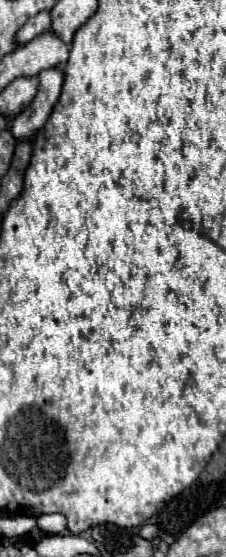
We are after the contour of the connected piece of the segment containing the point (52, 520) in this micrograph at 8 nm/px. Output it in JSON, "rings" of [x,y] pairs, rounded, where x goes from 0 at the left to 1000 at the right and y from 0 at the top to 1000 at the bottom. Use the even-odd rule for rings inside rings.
{"rings":[[[230,921],[230,925],[177,925],[168,932],[168,946],[186,950],[186,953],[204,953],[204,957],[230,957],[230,961],[265,961],[265,957],[283,957],[283,950],[292,950],[292,928],[274,925],[274,921]]]}

